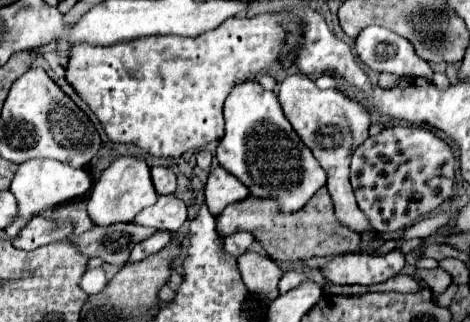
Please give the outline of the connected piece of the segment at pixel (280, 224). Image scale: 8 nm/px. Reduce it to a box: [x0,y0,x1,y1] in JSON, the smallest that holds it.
[216,187,360,261]

